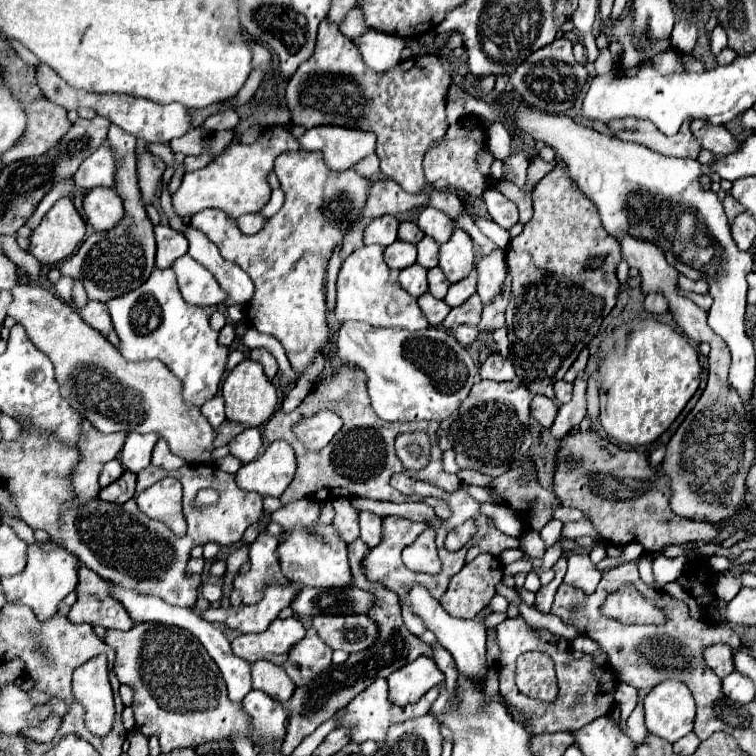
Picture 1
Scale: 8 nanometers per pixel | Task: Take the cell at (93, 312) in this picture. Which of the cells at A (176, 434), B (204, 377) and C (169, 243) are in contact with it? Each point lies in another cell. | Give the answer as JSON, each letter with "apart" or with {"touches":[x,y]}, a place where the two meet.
{"A":{"touches":[94,328]},"B":{"touches":[112,323]},"C":"apart"}

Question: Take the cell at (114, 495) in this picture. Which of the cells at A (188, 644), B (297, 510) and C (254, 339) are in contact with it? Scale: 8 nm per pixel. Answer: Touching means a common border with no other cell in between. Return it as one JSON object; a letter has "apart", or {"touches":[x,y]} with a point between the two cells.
{"A":"apart","B":"apart","C":"apart"}

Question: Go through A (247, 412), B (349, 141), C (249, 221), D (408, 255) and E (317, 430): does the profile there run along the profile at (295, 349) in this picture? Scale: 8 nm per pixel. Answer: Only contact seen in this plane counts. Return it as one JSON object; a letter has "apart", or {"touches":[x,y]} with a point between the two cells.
{"A":"apart","B":{"touches":[325,161]},"C":{"touches":[248,234]},"D":"apart","E":"apart"}

